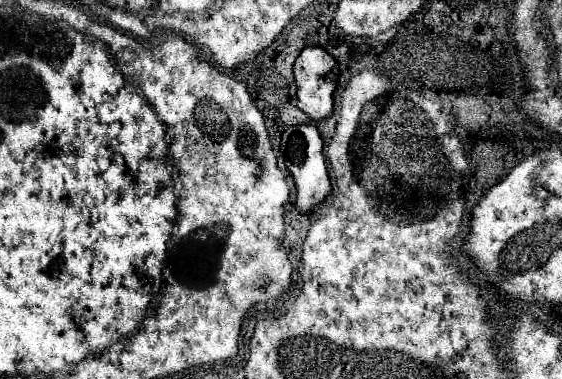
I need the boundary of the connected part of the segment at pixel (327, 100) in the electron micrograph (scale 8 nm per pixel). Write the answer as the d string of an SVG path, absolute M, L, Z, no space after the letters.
M306 47L302 49L302 53L298 55L296 63L294 63L294 79L296 79L296 105L314 121L326 119L332 115L332 107L334 107L334 89L338 83L338 63L332 55L328 55L322 47Z

